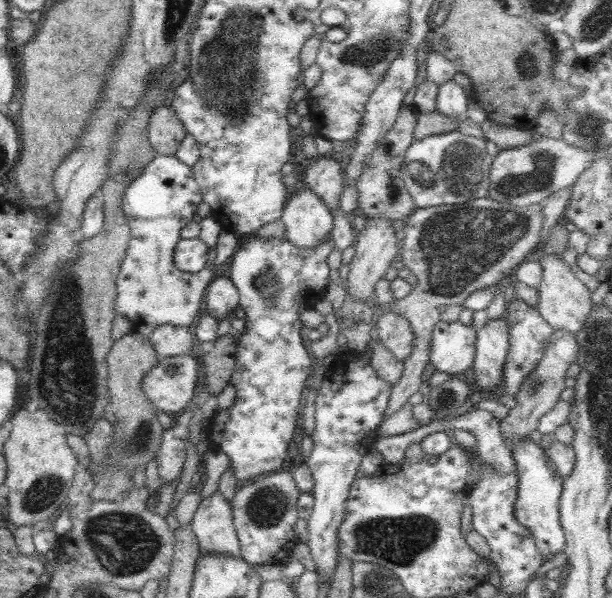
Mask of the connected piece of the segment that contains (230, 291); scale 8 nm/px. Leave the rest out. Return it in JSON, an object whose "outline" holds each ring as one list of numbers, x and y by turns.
{"outline":[[216,277,208,283,205,297,205,313,218,320,230,318,239,306,239,292,228,277]]}

